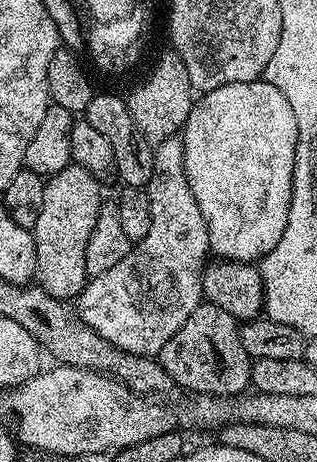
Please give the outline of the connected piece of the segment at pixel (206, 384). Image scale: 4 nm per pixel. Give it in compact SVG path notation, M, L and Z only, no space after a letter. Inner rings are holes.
M201 303L177 327L173 339L161 347L157 360L163 370L174 379L180 390L188 389L191 395L236 398L248 392L251 383L252 358L241 344L240 322L221 307Z

